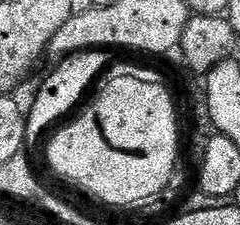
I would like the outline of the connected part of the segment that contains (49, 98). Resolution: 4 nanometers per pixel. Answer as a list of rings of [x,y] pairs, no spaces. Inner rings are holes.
[[[106,49],[85,50],[78,54],[64,57],[58,63],[59,66],[43,82],[43,94],[39,94],[27,114],[27,140],[28,143],[46,143],[52,134],[56,134],[61,128],[65,128],[75,115],[86,106],[91,105],[91,99],[95,97],[104,81],[103,73],[107,70]]]

